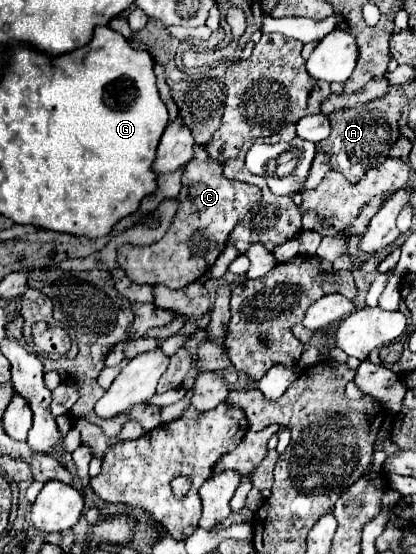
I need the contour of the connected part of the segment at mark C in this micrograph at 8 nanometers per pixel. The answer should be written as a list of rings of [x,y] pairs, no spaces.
[[[195,146],[195,158],[183,170],[183,188],[179,192],[179,212],[167,234],[151,246],[121,246],[117,264],[135,284],[165,284],[171,290],[183,288],[199,280],[225,250],[227,238],[235,224],[261,200],[261,190],[229,180],[219,162],[207,156],[201,146]]]

